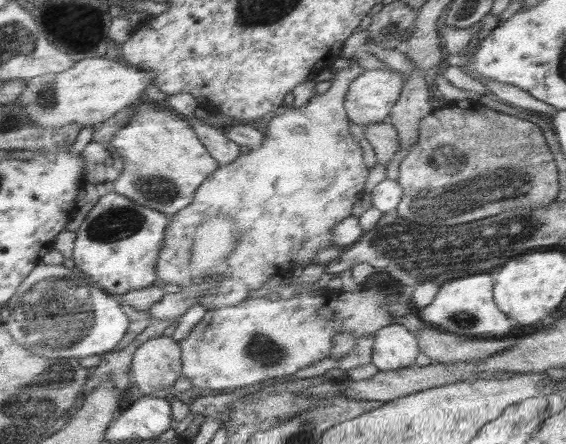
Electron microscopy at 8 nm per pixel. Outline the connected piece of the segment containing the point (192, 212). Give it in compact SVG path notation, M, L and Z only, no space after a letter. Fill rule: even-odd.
M349 58L349 68L335 70L335 81L325 94L314 95L301 108L289 108L283 114L277 113L269 117L264 128L265 141L261 145L253 145L251 150L240 155L234 162L219 166L211 176L207 177L195 191L187 210L176 213L173 222L165 229L163 248L157 260L157 280L155 285L179 284L181 287L203 283L205 279L215 279L215 288L211 288L205 296L199 298L198 304L207 310L229 307L246 298L251 298L261 290L267 279L285 278L294 274L297 265L305 266L314 263L311 258L325 248L333 245L333 226L351 215L353 204L363 194L369 170L363 163L362 149L351 137L349 121L346 117L344 100L349 86L365 69L361 68L358 59ZM219 212L229 212L239 224L241 240L237 242L231 256L227 256L221 264L205 272L195 274L191 268L191 251L193 251L193 234L205 218L211 218Z

